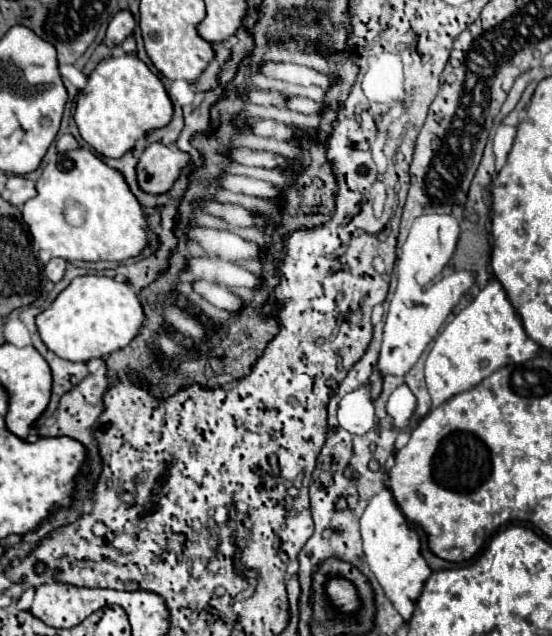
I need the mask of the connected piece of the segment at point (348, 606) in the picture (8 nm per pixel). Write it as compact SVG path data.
M341 577L327 581L327 595L331 599L331 605L341 609L343 613L353 613L361 605L353 583L349 583L347 579L341 579Z

